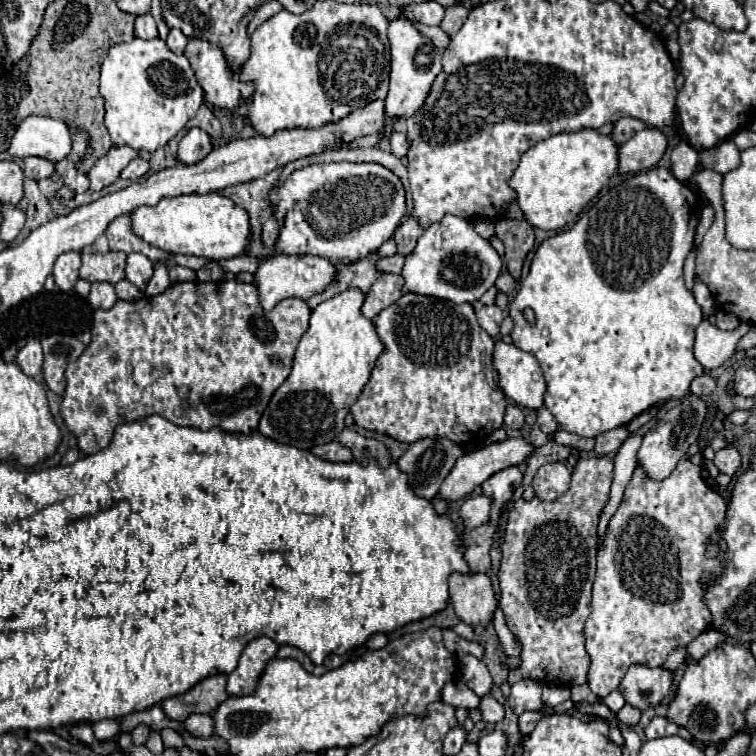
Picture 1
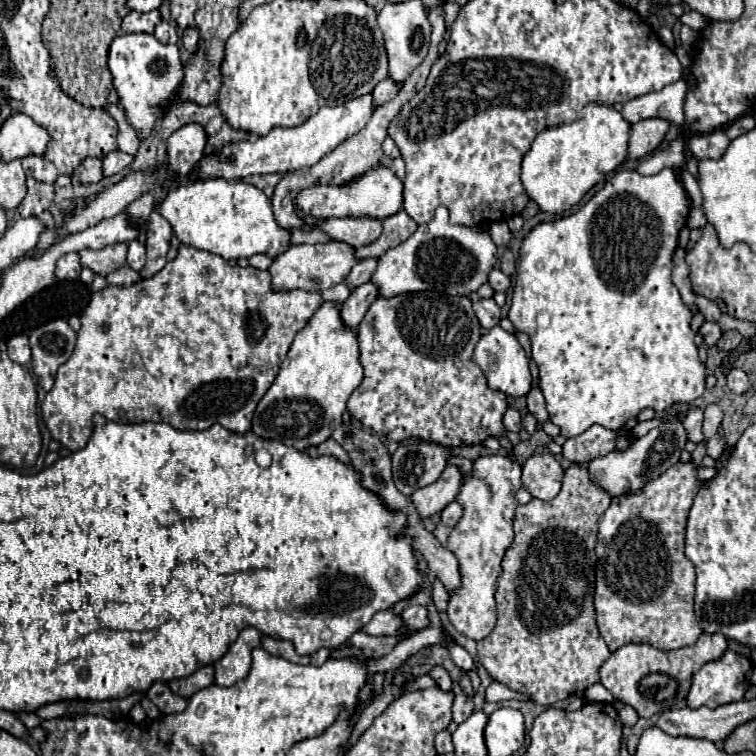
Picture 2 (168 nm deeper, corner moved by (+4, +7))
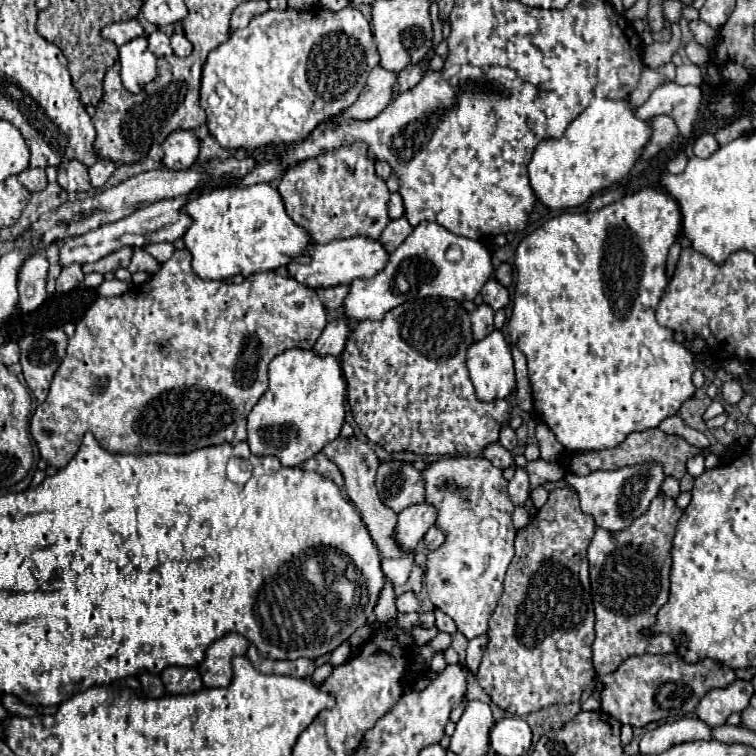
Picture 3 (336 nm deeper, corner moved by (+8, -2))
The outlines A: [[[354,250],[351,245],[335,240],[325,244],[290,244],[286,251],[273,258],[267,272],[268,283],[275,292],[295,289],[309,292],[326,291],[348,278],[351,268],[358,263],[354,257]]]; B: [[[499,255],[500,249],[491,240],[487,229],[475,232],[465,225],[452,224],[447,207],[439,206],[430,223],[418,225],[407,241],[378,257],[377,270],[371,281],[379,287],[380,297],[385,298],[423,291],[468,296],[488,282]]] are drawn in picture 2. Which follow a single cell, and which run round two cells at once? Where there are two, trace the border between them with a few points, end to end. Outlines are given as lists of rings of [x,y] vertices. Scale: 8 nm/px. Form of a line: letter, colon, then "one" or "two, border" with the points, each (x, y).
A: one
B: one

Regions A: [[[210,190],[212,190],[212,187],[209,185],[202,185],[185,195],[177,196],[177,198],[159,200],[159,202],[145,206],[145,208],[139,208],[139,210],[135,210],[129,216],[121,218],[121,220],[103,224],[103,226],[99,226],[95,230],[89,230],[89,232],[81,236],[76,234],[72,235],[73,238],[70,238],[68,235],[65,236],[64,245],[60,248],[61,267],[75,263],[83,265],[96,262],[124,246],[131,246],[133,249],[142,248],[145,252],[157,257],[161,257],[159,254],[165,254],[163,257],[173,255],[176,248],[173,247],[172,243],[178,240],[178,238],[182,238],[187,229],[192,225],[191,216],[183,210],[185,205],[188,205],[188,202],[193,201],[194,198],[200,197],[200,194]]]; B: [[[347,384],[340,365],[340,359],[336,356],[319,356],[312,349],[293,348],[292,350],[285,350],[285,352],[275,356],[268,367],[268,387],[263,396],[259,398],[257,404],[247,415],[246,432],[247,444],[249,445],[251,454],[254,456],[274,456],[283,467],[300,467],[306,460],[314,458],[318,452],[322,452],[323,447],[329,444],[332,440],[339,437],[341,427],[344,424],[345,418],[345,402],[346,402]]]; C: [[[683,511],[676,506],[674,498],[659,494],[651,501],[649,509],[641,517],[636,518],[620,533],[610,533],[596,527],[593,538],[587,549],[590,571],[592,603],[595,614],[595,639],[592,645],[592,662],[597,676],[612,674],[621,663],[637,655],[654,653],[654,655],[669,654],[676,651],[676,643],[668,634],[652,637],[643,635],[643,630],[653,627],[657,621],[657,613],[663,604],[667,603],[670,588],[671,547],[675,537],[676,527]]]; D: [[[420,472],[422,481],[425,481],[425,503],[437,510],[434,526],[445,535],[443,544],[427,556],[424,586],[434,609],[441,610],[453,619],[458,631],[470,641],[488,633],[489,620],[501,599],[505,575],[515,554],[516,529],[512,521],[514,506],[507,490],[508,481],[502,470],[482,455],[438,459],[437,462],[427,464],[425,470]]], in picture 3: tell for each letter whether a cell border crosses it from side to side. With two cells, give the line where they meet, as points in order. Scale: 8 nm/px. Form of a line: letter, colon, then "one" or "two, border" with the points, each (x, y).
A: two, border (172, 242), (149, 242), (142, 248)
B: one
C: one
D: one

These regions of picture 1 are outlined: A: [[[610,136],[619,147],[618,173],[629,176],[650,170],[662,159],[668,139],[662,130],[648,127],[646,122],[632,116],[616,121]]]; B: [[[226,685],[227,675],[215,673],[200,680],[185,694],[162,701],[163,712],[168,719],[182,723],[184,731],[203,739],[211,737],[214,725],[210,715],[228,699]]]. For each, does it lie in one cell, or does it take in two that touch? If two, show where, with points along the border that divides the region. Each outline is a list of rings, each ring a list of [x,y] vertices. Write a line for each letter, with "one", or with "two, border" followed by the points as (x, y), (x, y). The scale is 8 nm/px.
A: two, border (647, 127), (640, 129), (620, 145)
B: two, border (209, 715), (194, 712), (188, 715), (182, 722)

